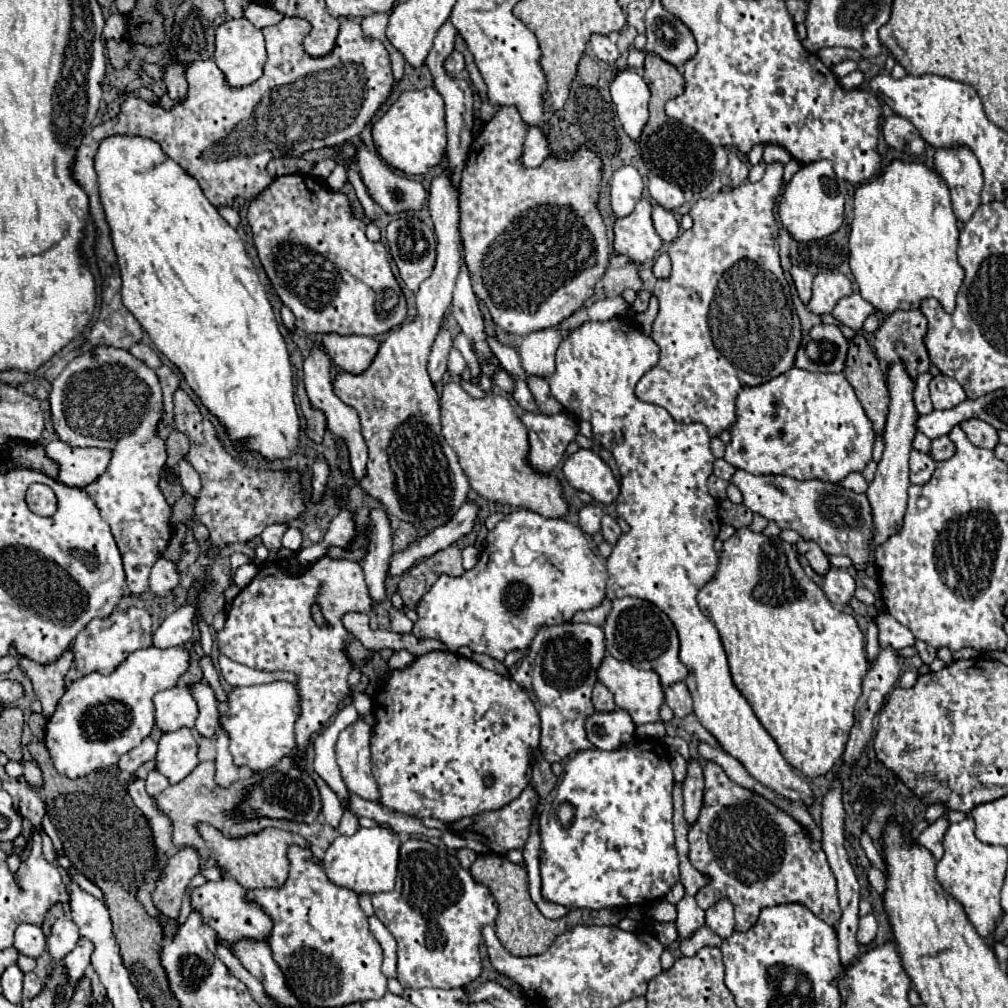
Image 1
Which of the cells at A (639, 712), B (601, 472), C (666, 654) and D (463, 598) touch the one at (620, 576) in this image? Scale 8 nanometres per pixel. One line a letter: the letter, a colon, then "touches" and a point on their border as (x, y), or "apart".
A: apart
B: touches (619, 492)
C: touches (670, 621)
D: touches (608, 577)

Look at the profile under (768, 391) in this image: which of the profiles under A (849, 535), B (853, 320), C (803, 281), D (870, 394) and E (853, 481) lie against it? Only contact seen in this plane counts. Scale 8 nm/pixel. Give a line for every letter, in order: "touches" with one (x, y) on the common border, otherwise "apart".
A: touches (787, 475)
B: apart
C: apart
D: touches (860, 402)
E: touches (849, 473)

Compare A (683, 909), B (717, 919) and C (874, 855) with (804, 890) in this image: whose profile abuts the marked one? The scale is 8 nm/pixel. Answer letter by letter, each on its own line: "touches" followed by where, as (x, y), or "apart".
A: touches (698, 904)
B: touches (732, 907)
C: apart

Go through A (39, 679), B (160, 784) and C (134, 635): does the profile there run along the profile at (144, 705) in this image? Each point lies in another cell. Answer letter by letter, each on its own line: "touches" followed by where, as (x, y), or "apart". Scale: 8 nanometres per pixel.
A: touches (56, 702)
B: apart
C: touches (118, 666)

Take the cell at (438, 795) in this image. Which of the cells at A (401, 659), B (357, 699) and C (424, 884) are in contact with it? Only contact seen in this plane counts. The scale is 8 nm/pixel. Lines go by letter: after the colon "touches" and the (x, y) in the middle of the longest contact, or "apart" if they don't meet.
A: touches (402, 667)
B: touches (372, 704)
C: apart

